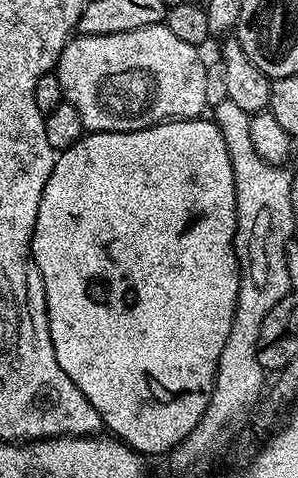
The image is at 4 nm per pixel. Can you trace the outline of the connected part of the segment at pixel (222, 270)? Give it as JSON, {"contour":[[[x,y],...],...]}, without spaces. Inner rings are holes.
{"contour":[[[207,117],[169,119],[166,123],[140,131],[93,131],[84,134],[82,139],[56,158],[53,173],[49,173],[49,181],[45,181],[41,205],[37,209],[37,225],[31,238],[31,252],[43,278],[49,333],[53,353],[57,353],[57,365],[61,365],[69,381],[81,389],[89,405],[97,409],[104,428],[144,457],[163,457],[168,451],[174,451],[177,444],[197,429],[209,405],[209,397],[215,388],[217,365],[221,361],[221,349],[225,349],[229,329],[233,329],[233,313],[237,309],[239,260],[235,257],[236,225],[237,205],[229,149],[225,149],[225,137],[221,137],[219,126]]]}

